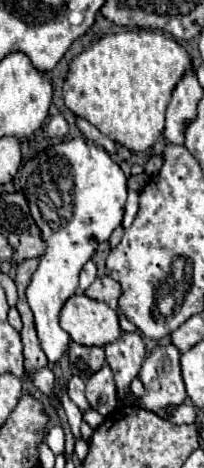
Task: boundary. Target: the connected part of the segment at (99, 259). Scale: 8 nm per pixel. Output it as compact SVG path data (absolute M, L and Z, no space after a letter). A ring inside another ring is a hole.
M102 242L100 246L98 246L98 250L96 250L96 256L92 258L93 262L97 266L97 274L98 277L103 277L106 274L106 266L105 260L108 256L108 252L110 252L110 246L108 246L108 242Z

